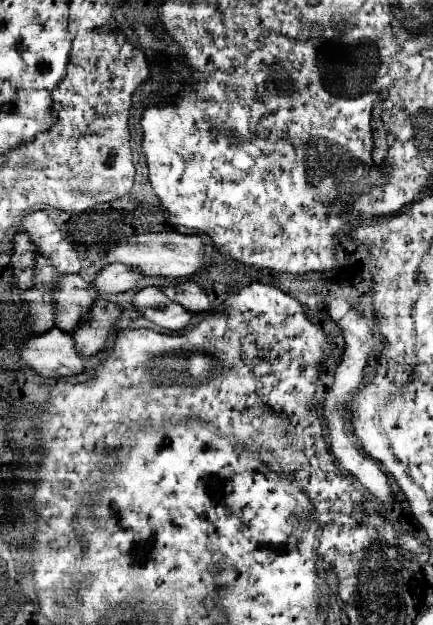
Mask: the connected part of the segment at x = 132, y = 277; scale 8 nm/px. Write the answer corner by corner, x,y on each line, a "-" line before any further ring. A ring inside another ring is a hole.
110,264
92,282
92,288
98,292
126,292
132,290
140,278
144,276
136,270
128,270
122,264

